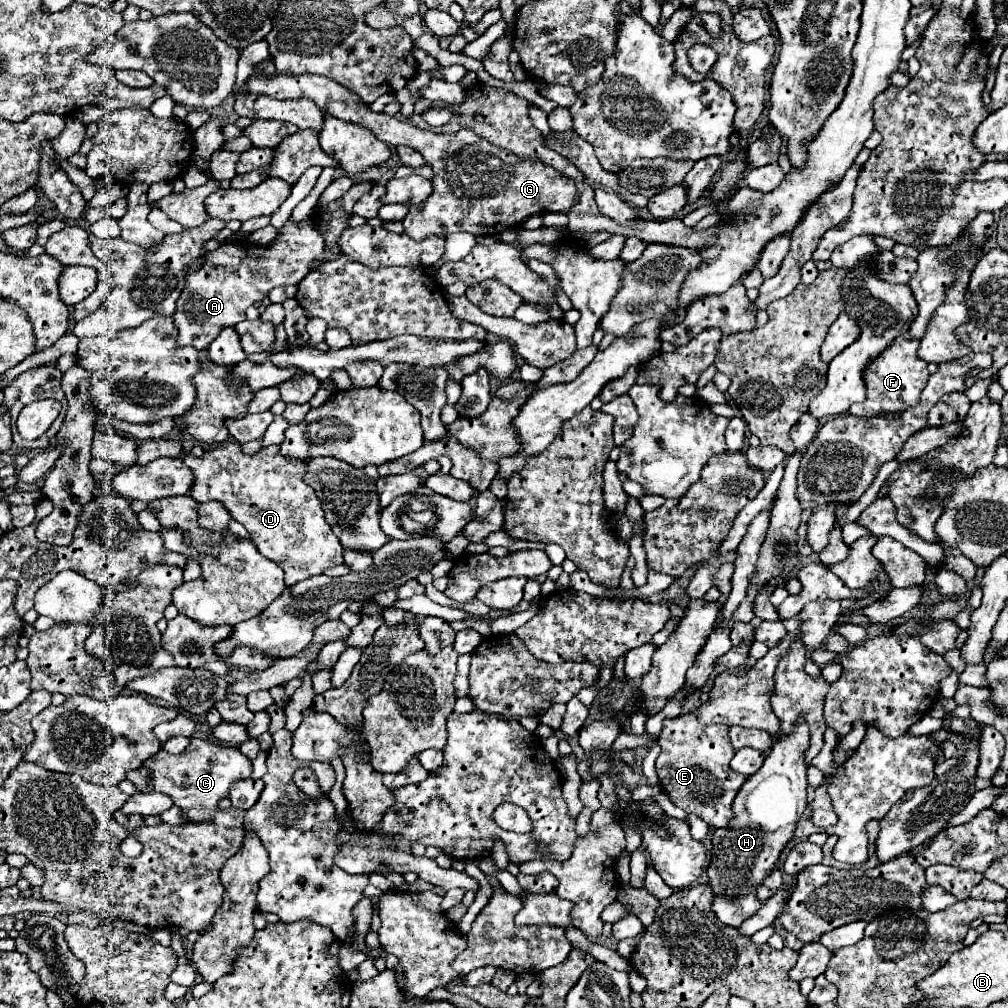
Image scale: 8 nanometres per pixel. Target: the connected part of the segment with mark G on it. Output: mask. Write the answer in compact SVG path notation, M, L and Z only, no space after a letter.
M255 69L245 81L243 93L269 95L273 99L309 97L317 103L319 109L343 121L359 123L371 129L381 141L389 145L407 145L419 151L427 165L433 167L433 193L421 205L409 207L409 213L403 219L405 233L415 241L425 241L431 235L447 237L449 233L457 231L469 231L475 235L501 233L503 229L521 225L523 219L531 215L567 213L577 193L575 185L555 169L543 165L541 161L529 163L511 151L493 147L473 129L459 129L457 133L423 131L411 123L371 111L359 101L357 95L353 95L353 91L345 89L329 77L311 73L303 73L303 77L293 77L289 73L263 75L259 69Z

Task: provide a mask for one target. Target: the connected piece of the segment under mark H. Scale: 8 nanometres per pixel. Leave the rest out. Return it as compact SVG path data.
M799 721L797 727L771 747L761 769L747 777L743 789L733 801L735 817L727 827L713 833L713 855L707 867L713 889L713 913L729 927L741 927L745 919L761 909L757 887L773 871L783 847L793 837L807 805L807 763L803 751L809 747L809 727Z

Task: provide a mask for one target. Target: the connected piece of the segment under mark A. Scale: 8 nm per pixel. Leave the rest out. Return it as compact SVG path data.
M291 219L279 229L277 239L269 245L255 245L247 239L239 239L239 241L227 241L223 245L219 245L215 251L205 253L201 257L201 265L197 269L189 269L189 273L185 273L187 281L185 281L185 289L181 291L181 297L177 299L177 311L173 315L175 325L179 329L177 335L177 343L179 345L191 345L199 351L207 349L211 345L213 339L217 339L217 335L221 333L221 329L225 327L233 327L239 321L245 319L245 309L263 301L263 297L267 297L267 293L273 287L279 285L297 285L311 269L311 263L325 251L325 239L321 239L321 233L317 233L317 229L313 229L313 223L309 219L301 221L301 223L293 223Z

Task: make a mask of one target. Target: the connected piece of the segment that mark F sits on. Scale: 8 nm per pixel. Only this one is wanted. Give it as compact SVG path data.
M901 333L901 337L897 337L897 341L885 349L865 371L867 399L865 403L851 405L849 413L857 417L897 417L901 411L917 405L919 393L929 379L927 363L917 357L917 349L919 341L911 339L909 333Z

